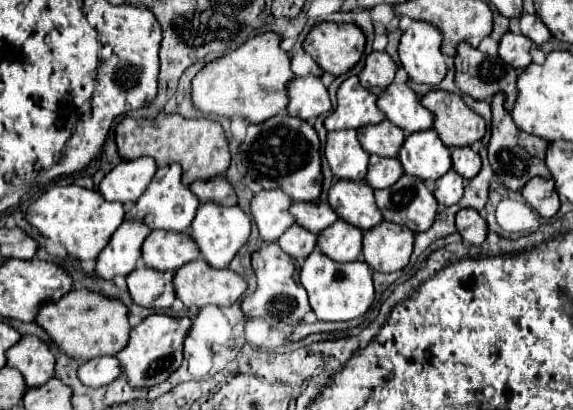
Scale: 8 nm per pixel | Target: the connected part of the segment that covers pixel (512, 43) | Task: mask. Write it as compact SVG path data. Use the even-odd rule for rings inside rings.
M509 31L499 41L499 57L515 69L525 69L531 63L529 49L531 49L531 41L521 33Z

